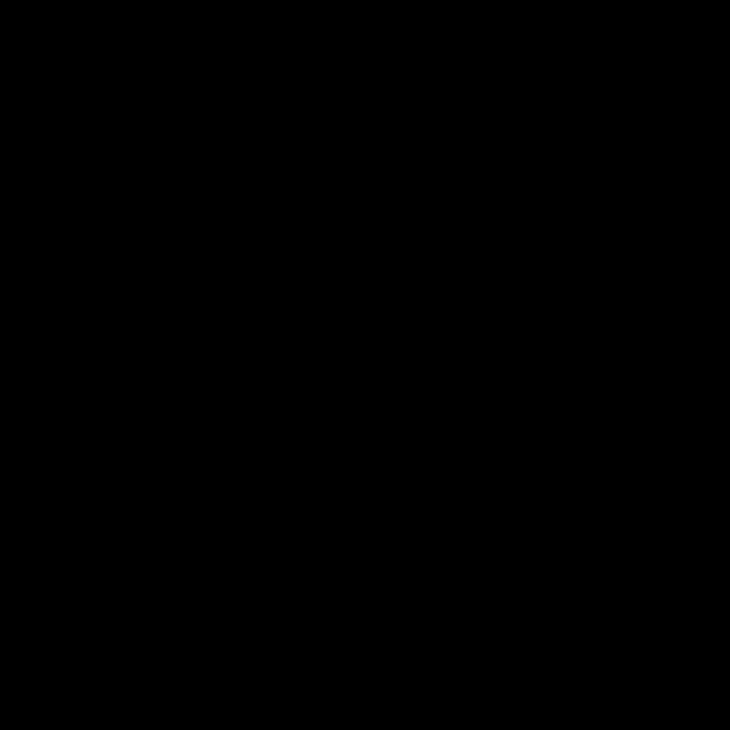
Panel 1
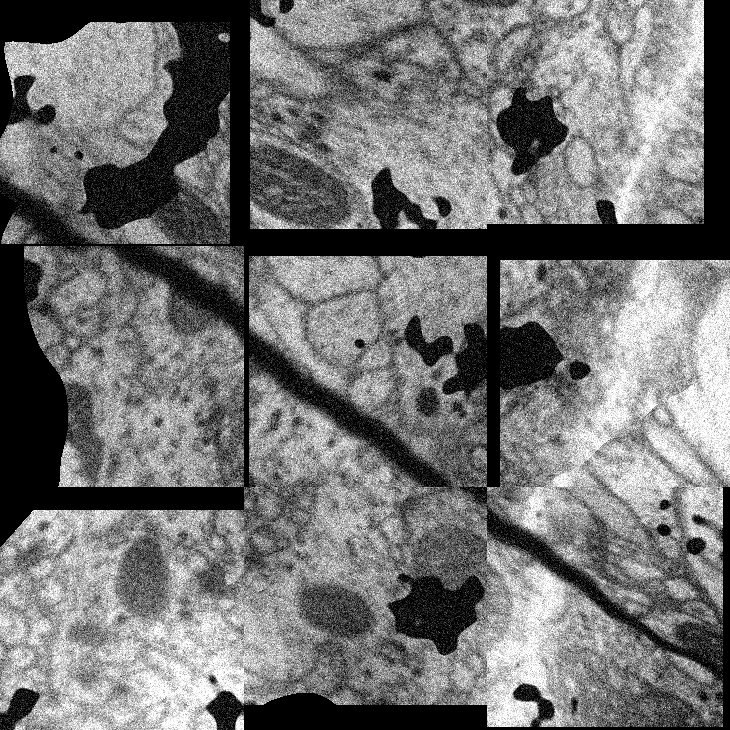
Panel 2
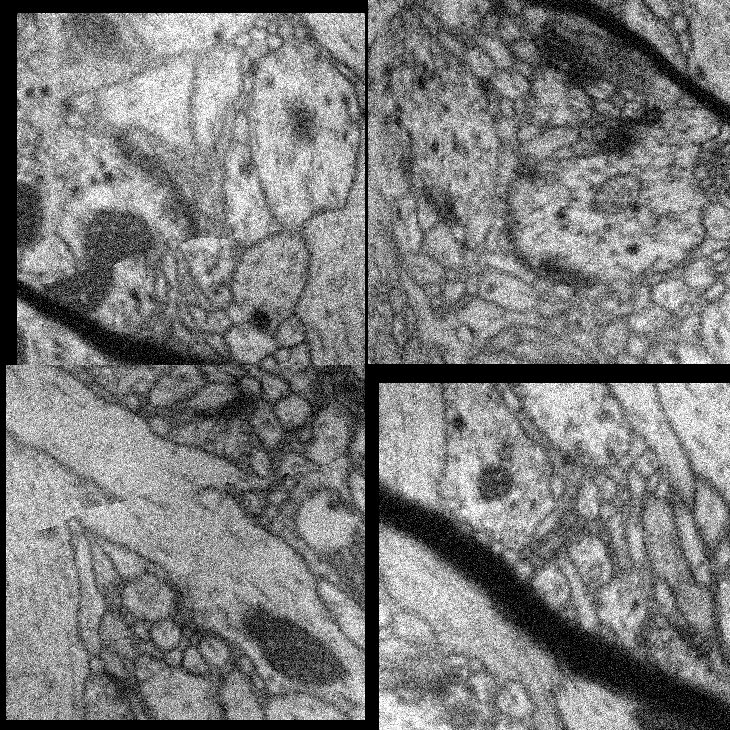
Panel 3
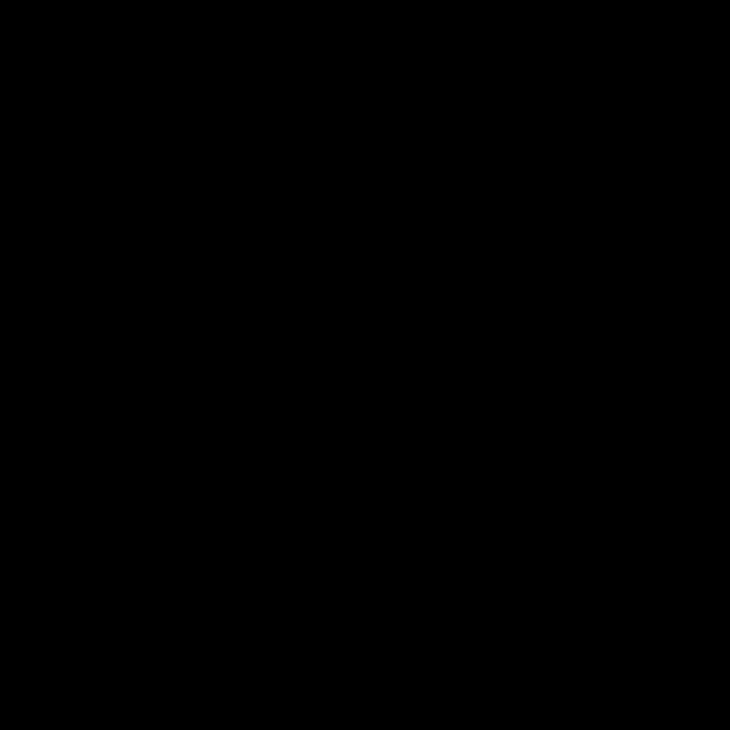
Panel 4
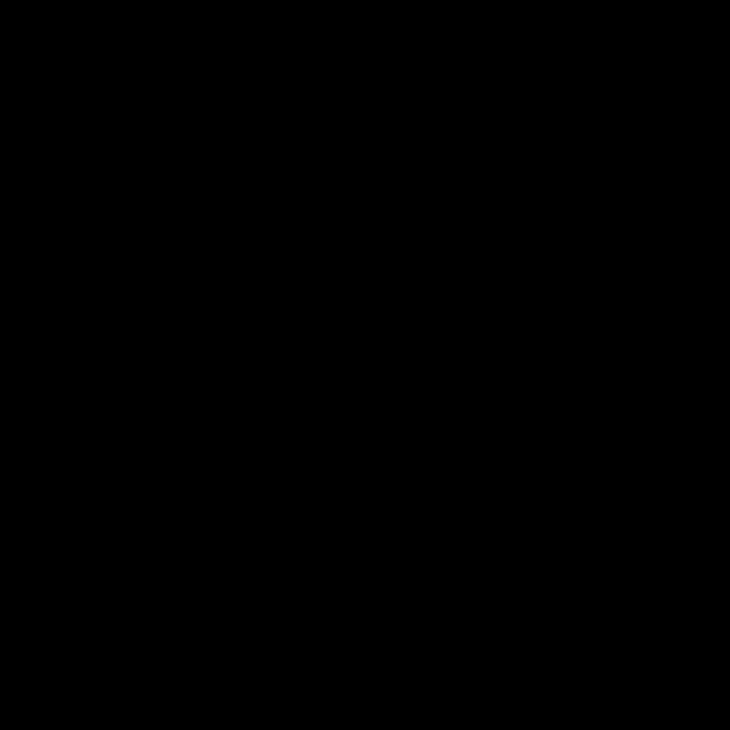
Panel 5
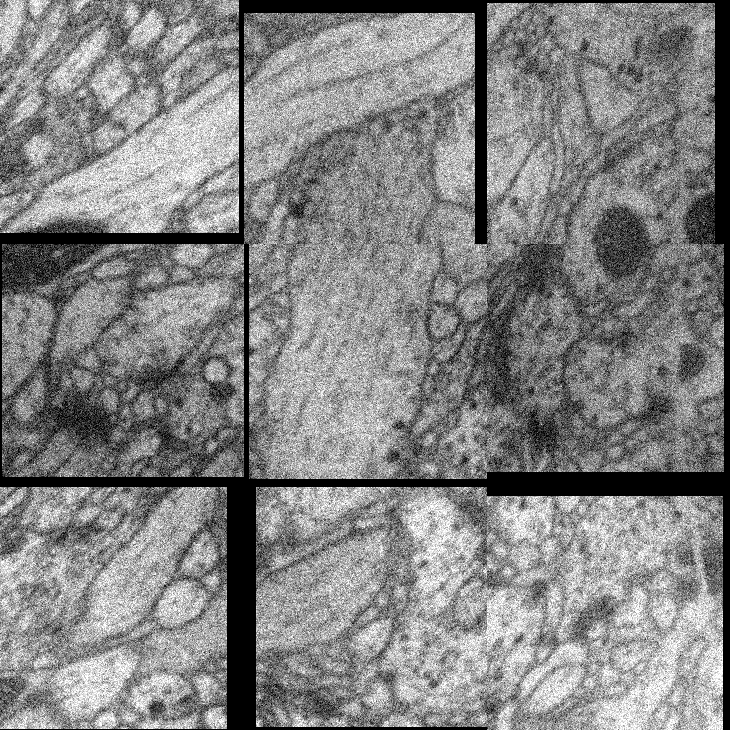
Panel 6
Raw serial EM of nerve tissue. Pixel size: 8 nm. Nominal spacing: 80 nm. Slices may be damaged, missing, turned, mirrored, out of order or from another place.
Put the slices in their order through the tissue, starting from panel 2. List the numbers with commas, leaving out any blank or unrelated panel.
2, 3, 6

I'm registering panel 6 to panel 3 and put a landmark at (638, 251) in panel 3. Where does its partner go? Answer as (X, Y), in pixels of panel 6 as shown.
(435, 690)

